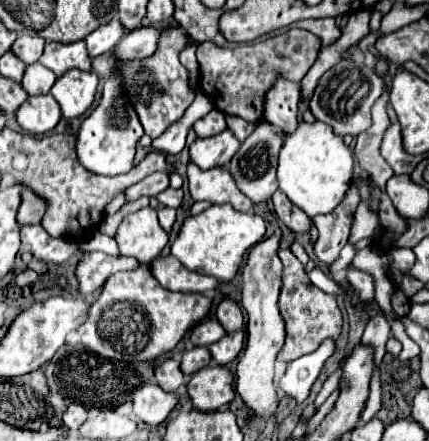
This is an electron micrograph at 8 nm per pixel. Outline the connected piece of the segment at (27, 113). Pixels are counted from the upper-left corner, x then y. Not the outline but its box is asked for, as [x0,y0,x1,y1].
[16,95,60,135]

